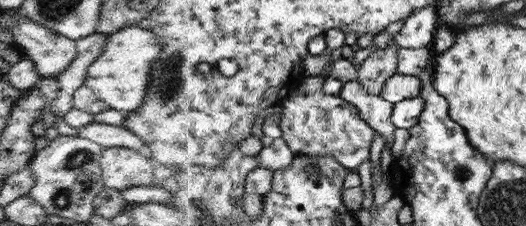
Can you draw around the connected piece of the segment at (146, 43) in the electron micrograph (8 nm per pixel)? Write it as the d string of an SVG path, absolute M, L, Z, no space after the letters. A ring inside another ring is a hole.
M137 25L122 27L108 36L103 53L87 69L84 85L91 87L95 95L107 103L109 108L123 113L136 110L147 94L147 79L151 79L151 66L161 54L161 50L161 41L150 29Z

